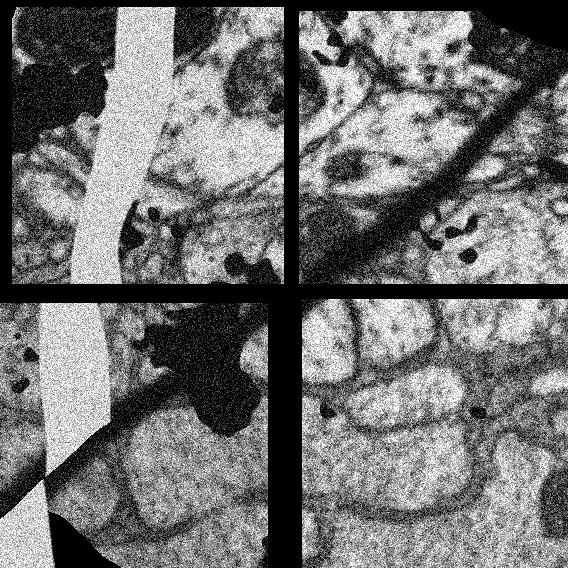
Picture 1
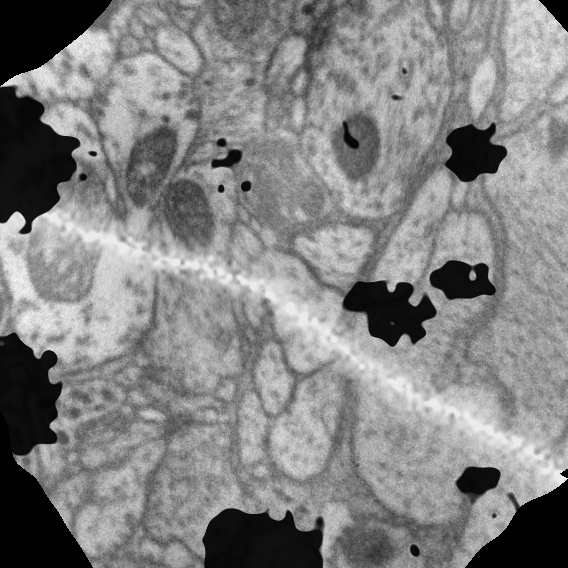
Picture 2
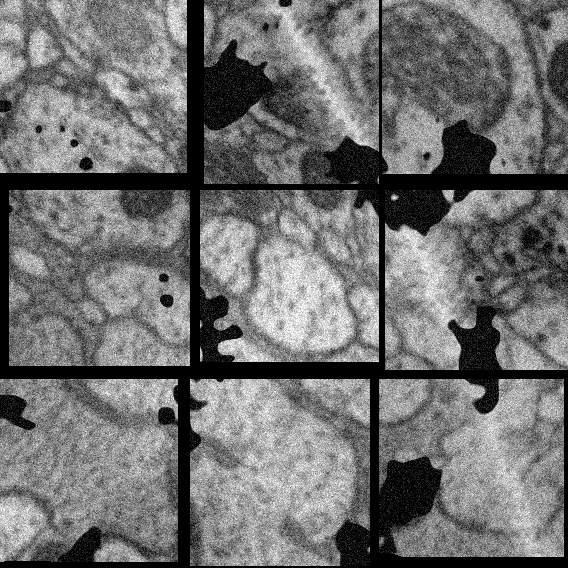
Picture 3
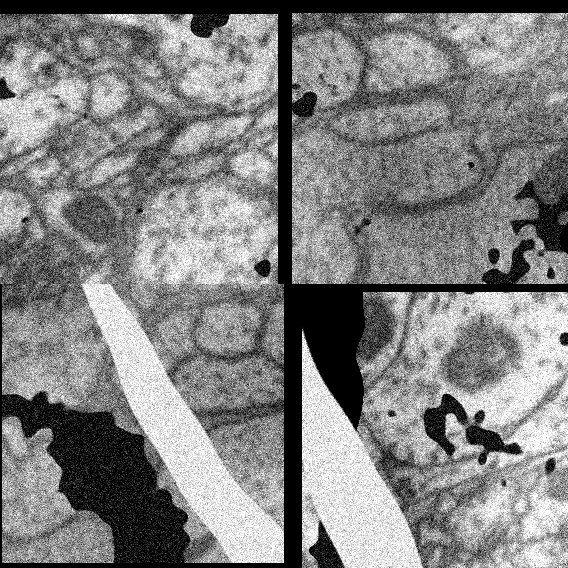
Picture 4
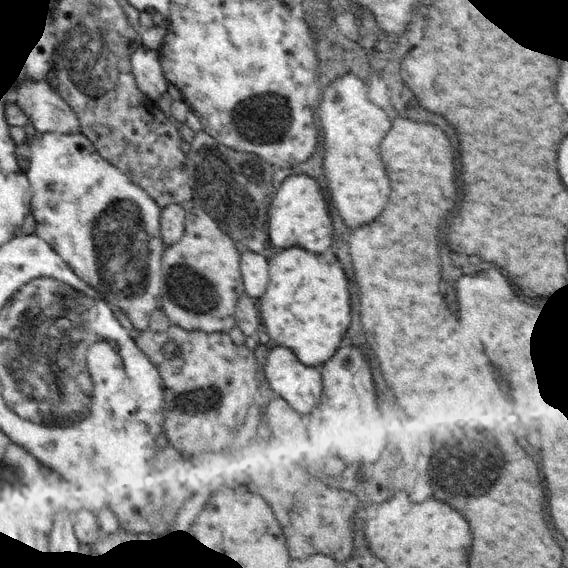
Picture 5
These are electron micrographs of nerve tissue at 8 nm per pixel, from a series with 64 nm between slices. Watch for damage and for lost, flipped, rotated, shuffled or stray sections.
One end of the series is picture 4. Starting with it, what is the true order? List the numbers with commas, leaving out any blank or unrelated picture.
4, 1, 2, 3, 5

